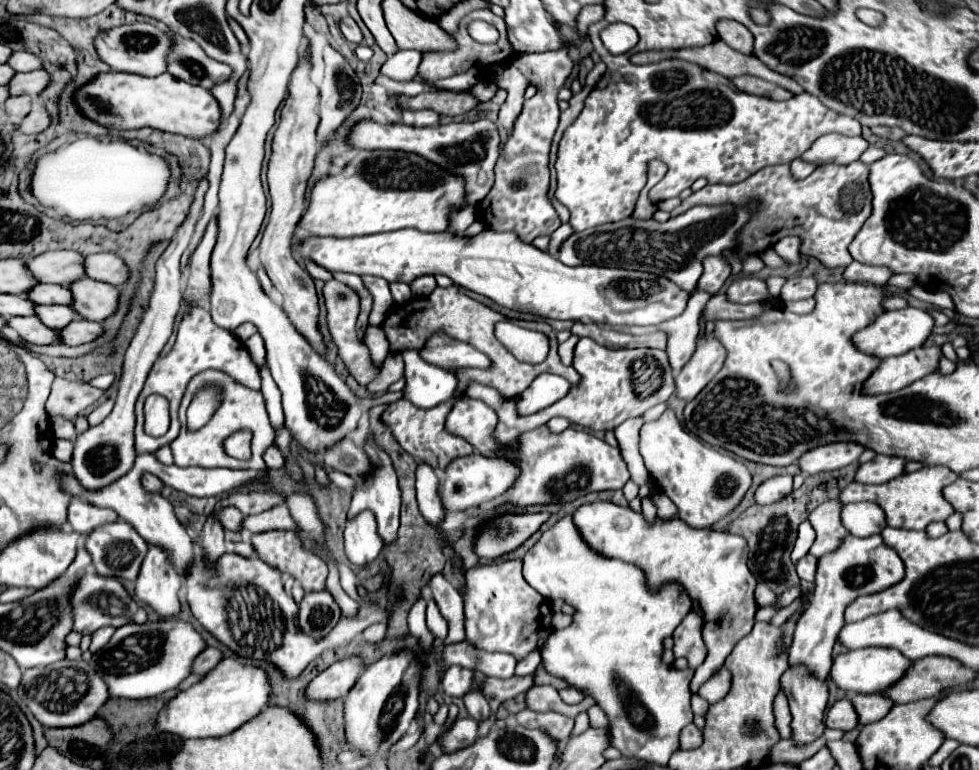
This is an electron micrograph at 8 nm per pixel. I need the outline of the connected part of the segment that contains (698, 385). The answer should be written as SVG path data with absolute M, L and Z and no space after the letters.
M709 335L699 337L697 341L697 353L693 361L675 377L675 393L683 401L691 401L699 395L699 391L711 381L711 377L723 367L725 361L725 349L721 343Z

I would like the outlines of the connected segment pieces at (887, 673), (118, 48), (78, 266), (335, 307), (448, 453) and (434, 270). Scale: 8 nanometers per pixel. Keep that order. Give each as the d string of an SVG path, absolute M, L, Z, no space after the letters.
M867 647L867 649L857 649L843 653L835 657L831 677L837 687L845 691L855 691L855 693L877 693L877 691L887 691L893 687L897 681L903 679L907 673L909 665L913 665L911 659L907 659L901 651L891 649L891 647Z
M135 23L135 25L121 25L111 29L109 33L101 33L97 37L97 53L101 61L105 61L113 71L135 73L143 77L157 77L167 71L167 55L173 49L173 39L169 33L151 23Z
M53 251L29 259L29 269L41 277L41 283L69 285L85 277L85 255L77 251Z
M331 279L323 285L323 299L325 299L325 309L327 309L327 327L329 327L329 333L331 333L331 341L337 345L337 351L339 351L339 357L343 359L347 371L355 377L355 381L359 385L367 385L369 381L373 381L381 367L379 365L373 365L371 361L371 353L367 349L365 343L359 341L357 337L357 317L359 317L359 295L347 287L345 283L339 283L337 279Z
M400 399L387 407L387 411L383 413L383 421L391 427L393 437L399 441L399 445L407 453L411 453L415 459L429 463L435 469L445 469L445 465L449 465L449 461L453 461L453 457L465 457L473 451L473 447L465 439L455 437L445 431L445 417L447 417L449 409L451 409L451 405L419 409L408 400Z
M415 229L349 239L307 237L301 245L301 255L333 273L349 271L357 275L377 275L389 283L411 283L421 275L447 275L455 285L485 295L501 307L539 315L543 319L659 325L681 315L691 297L689 291L667 277L597 265L569 267L549 253L523 243L515 233L499 233L491 229L485 229L475 237L459 237L453 231L421 233Z

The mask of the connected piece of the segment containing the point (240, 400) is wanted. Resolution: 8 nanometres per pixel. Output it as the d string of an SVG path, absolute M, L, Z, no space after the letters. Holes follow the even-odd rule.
M205 369L189 381L189 387L185 389L181 405L179 405L179 421L181 421L181 433L171 445L177 467L205 467L205 469L225 467L225 469L255 469L255 471L265 471L267 469L267 465L263 461L263 453L265 453L267 447L273 445L275 431L269 423L269 415L267 415L261 391L253 391L253 389L233 381L233 377L229 377L227 373L223 373L219 369ZM205 383L219 383L223 387L223 403L205 427L201 427L197 431L189 431L187 423L185 423L185 411L189 407L189 401L193 397L193 393ZM237 429L251 429L253 431L253 457L249 461L237 461L237 459L229 457L227 453L223 453L225 437L229 437L229 433L235 433Z

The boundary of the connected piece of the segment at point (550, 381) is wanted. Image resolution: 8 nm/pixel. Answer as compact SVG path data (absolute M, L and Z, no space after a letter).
M541 373L517 399L517 409L521 415L537 413L539 409L545 409L565 397L571 383L559 375Z

